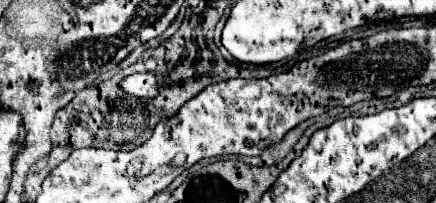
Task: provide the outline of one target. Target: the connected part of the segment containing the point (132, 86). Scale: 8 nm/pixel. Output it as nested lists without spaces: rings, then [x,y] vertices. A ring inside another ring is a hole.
[[[143,73],[143,75],[131,75],[127,79],[121,81],[121,87],[135,95],[135,97],[145,97],[145,99],[151,99],[157,95],[157,81],[151,73]]]

